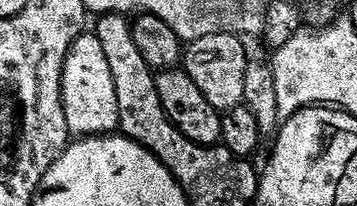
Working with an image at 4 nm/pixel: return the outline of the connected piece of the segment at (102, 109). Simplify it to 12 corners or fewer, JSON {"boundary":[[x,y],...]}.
{"boundary":[[94,34],[72,41],[60,97],[69,133],[121,123],[114,74]]}

